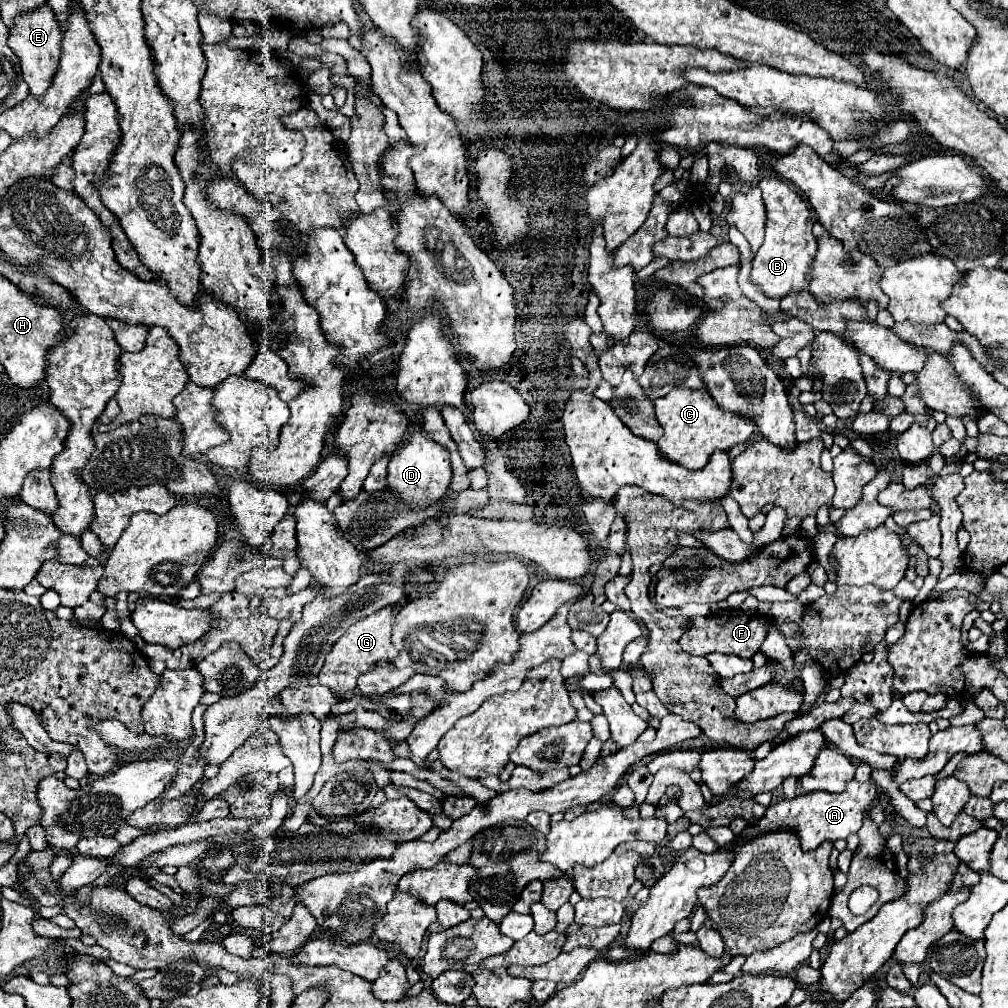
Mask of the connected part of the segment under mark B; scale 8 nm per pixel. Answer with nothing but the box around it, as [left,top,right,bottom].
[751,176,817,298]

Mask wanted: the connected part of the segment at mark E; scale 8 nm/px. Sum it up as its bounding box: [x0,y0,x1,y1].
[7,4,63,96]

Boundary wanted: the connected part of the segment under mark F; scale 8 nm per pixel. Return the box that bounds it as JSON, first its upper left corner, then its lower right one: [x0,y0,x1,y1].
[679,610,769,658]

